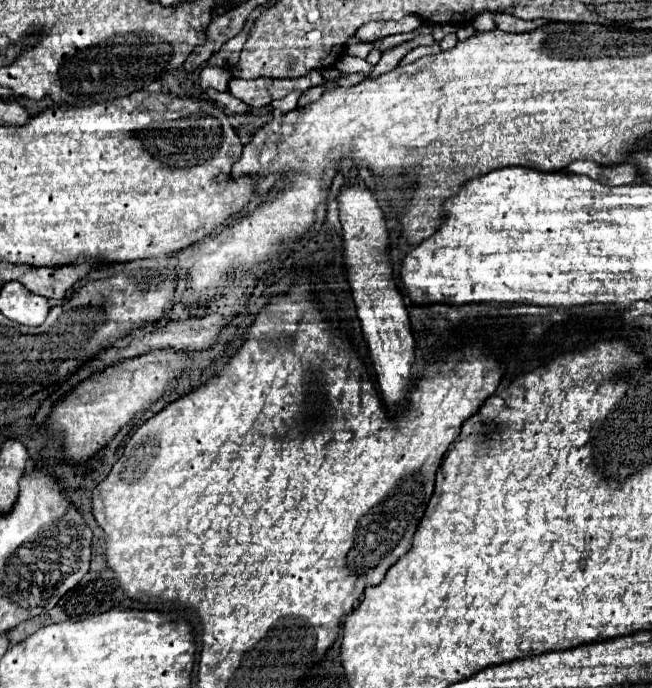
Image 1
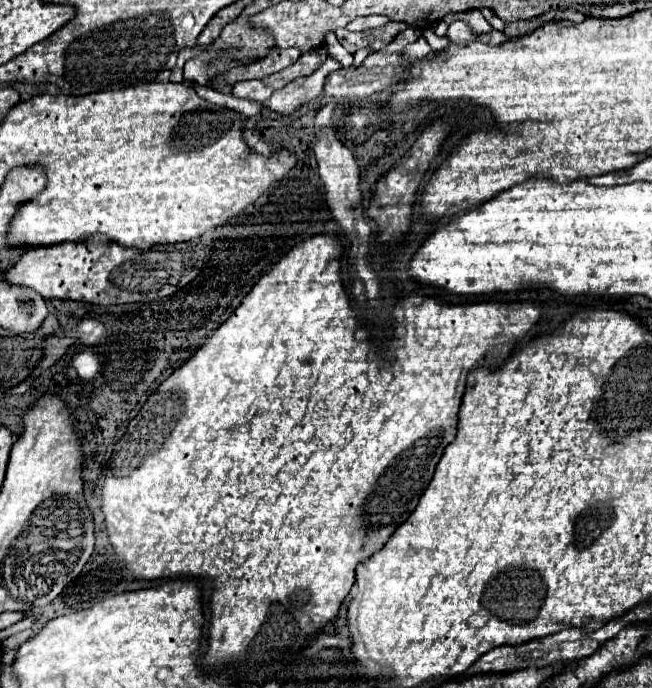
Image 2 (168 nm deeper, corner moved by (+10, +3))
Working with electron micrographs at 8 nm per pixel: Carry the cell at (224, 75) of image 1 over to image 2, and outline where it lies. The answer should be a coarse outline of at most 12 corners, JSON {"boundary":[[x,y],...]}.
{"boundary":[[276,48],[266,58],[236,68],[212,82],[226,92],[240,80],[264,78],[294,64],[298,48]]}

